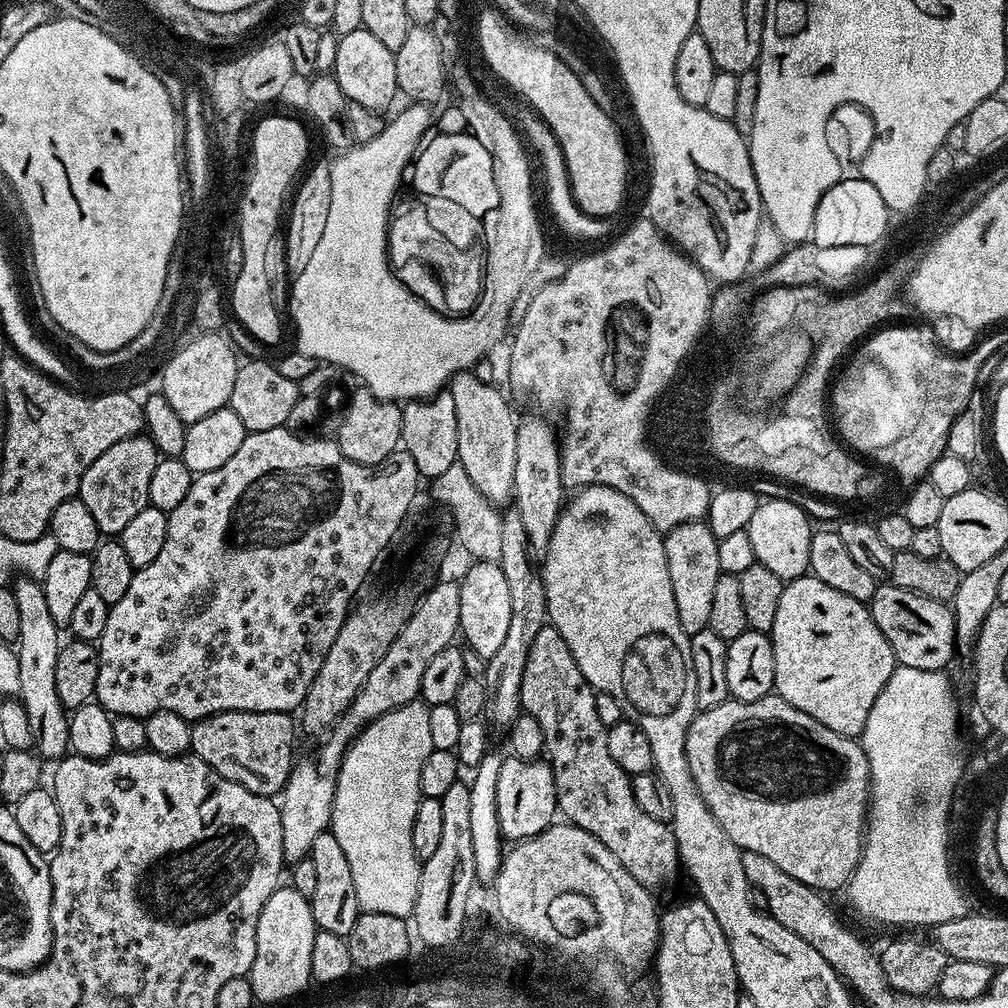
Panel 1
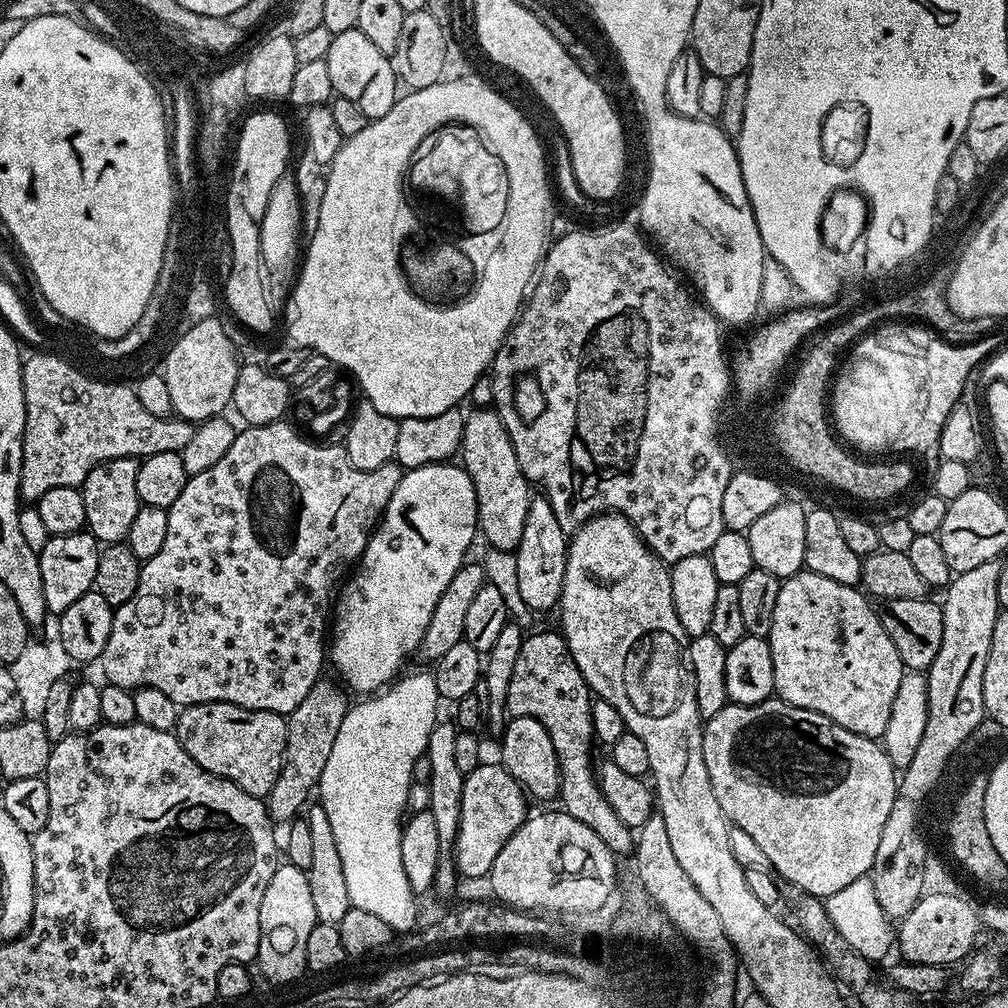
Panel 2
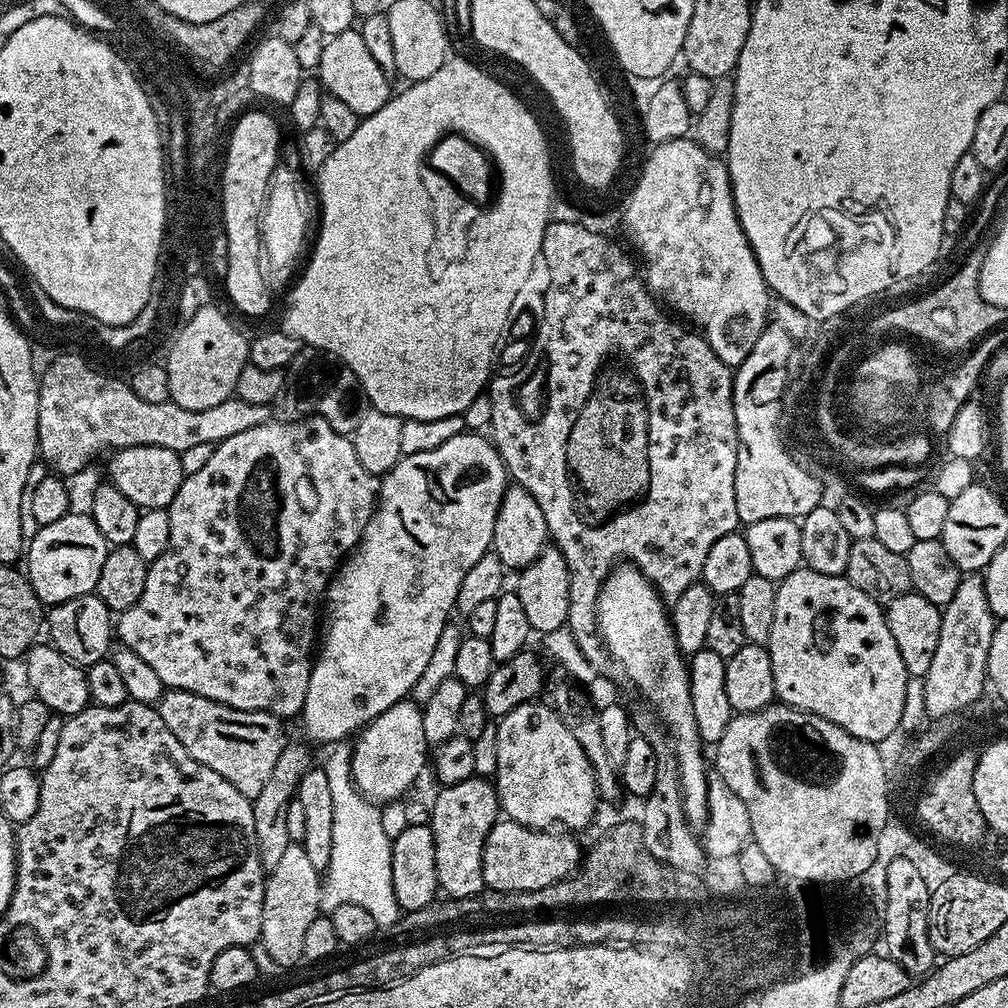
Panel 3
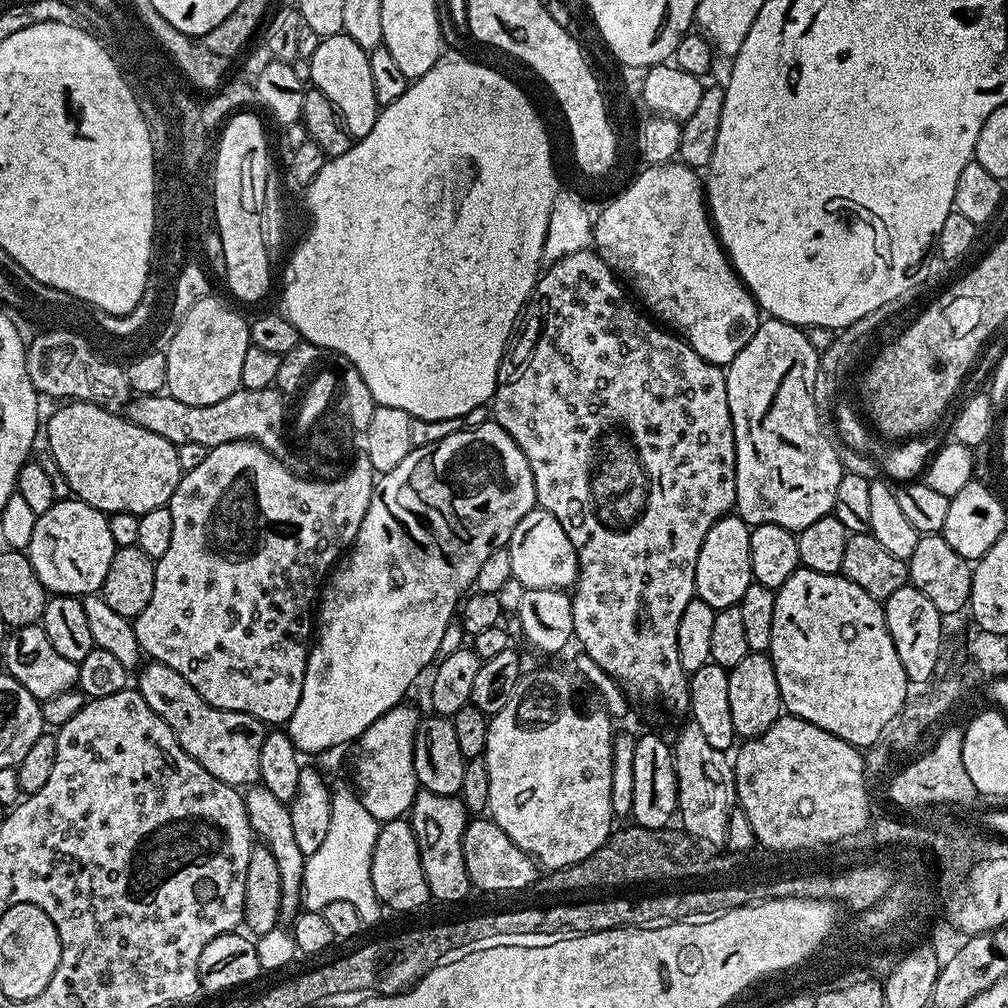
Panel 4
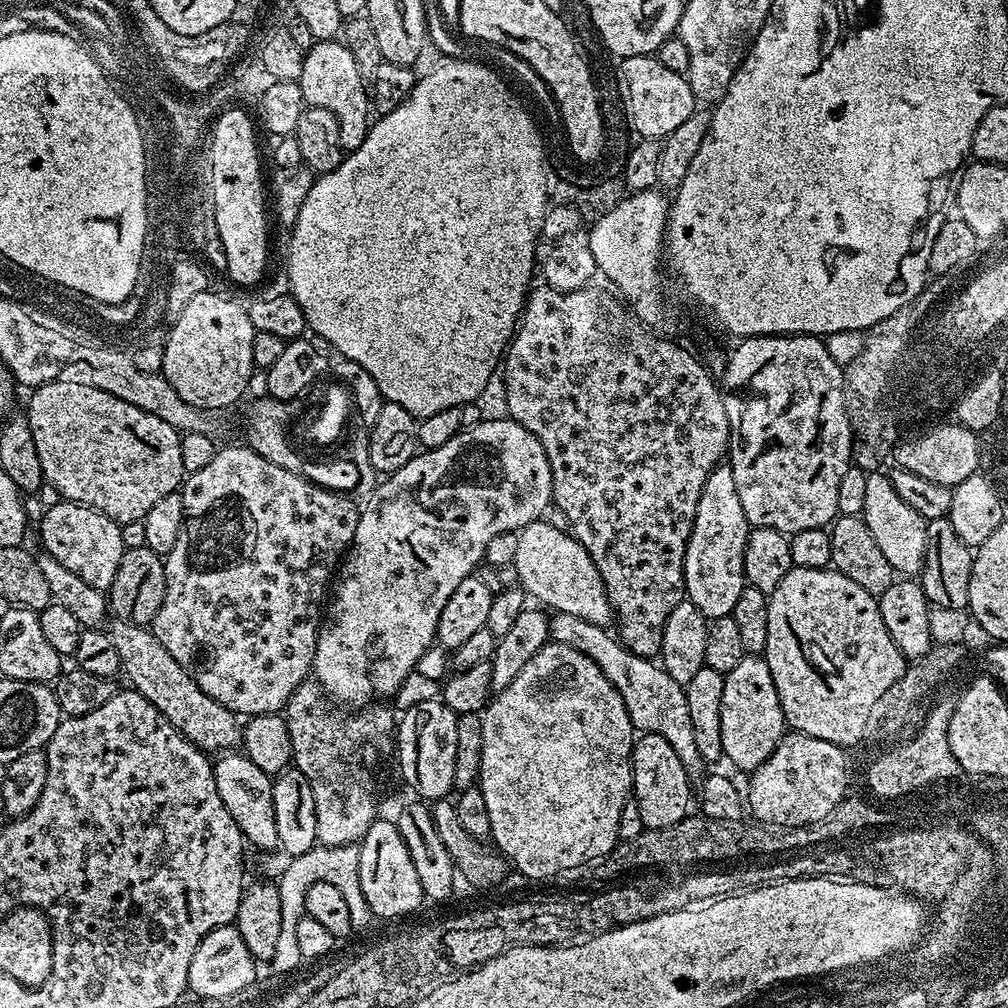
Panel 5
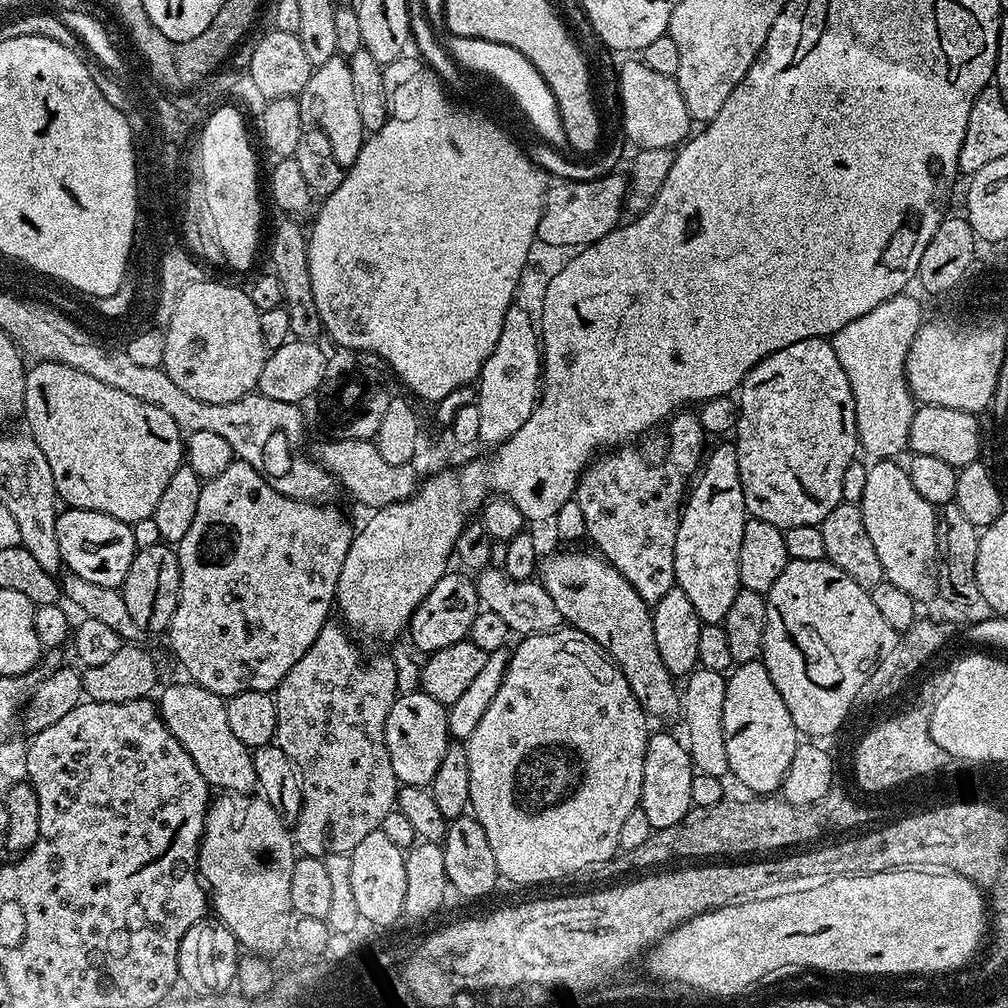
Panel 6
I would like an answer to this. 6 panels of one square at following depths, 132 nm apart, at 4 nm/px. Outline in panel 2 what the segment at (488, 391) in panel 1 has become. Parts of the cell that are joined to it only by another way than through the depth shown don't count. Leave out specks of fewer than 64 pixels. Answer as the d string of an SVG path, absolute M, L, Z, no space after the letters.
M491 407L476 408L465 415L458 456L462 467L474 482L479 535L482 540L484 536L489 549L515 553L518 542L522 542L522 530L526 527L526 510L530 510L534 492L522 474L522 466L518 466L518 458L514 454L510 434L506 434L502 418Z

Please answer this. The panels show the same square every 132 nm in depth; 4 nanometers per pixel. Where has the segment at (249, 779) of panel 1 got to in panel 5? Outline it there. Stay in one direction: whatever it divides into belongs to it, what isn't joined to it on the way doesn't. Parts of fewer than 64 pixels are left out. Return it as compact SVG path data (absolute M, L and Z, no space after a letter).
M113 619L111 624L112 628L107 629L107 634L118 650L123 675L128 675L132 683L129 685L141 692L195 748L205 754L220 754L235 749L232 747L241 743L242 724L236 713L202 691L187 670L174 662L170 650L158 642L151 627L117 619Z

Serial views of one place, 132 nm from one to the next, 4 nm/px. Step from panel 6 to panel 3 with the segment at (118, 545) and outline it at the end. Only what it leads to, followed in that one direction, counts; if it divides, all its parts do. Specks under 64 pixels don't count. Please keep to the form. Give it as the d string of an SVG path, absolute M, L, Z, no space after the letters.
M69 510L58 522L41 524L36 535L26 544L26 575L45 606L58 605L68 599L95 593L98 574L102 574L102 562L106 562L109 543L98 530L91 515L84 516L77 510Z

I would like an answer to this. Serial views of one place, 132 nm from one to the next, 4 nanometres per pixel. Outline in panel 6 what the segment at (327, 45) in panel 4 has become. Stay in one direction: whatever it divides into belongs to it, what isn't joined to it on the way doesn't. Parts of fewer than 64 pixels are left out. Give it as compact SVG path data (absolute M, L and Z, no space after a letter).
M337 54L330 62L315 65L310 74L310 82L300 92L300 113L305 125L322 130L330 141L335 160L348 169L362 150L366 133L362 126L354 99L354 81L350 74L350 66L345 57Z

